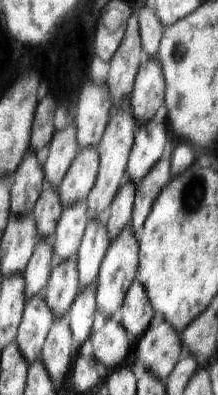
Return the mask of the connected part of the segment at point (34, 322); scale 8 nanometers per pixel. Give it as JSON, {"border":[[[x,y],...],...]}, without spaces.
{"border":[[[45,297],[29,298],[26,314],[20,325],[18,344],[30,365],[36,360],[43,359],[44,346],[48,342],[54,324],[56,316]]]}

